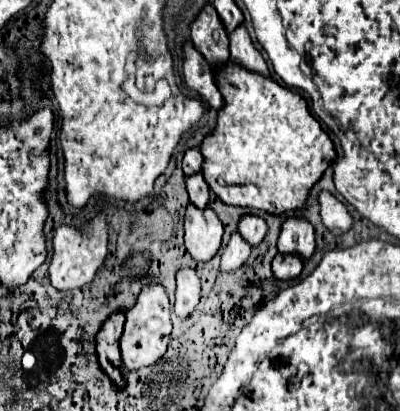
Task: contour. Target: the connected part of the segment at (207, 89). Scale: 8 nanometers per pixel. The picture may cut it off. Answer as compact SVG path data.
M187 39L183 43L183 53L185 53L185 63L183 63L185 83L191 89L195 89L201 97L205 97L205 101L213 109L221 109L223 97L221 97L221 93L219 93L219 89L217 89L217 85L213 81L213 69L211 69L211 65L193 47L193 41L191 39Z

